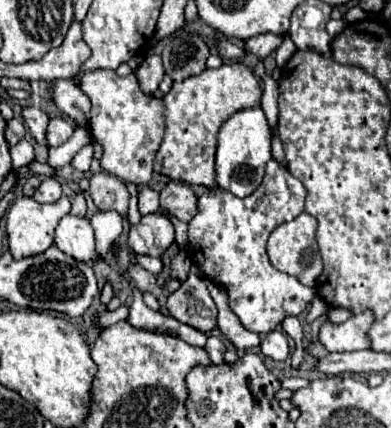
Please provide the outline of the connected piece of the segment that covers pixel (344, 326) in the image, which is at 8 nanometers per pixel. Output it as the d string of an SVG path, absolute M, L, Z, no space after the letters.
M364 311L352 315L348 321L334 325L332 321L324 321L320 325L318 341L330 351L358 351L358 349L368 349L368 329L374 323L374 313Z

